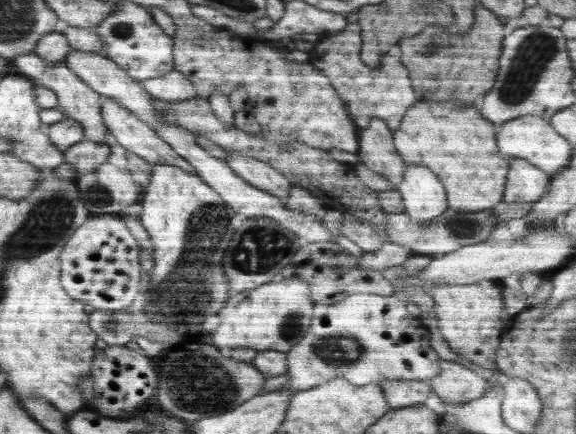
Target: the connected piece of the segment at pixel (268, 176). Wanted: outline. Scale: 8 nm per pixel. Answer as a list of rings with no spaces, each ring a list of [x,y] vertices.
[[[225,150],[225,156],[227,156],[225,159],[227,165],[241,179],[245,179],[249,185],[253,185],[265,193],[275,195],[283,203],[289,197],[293,185],[280,171],[267,165],[267,163],[239,155],[239,153]]]

